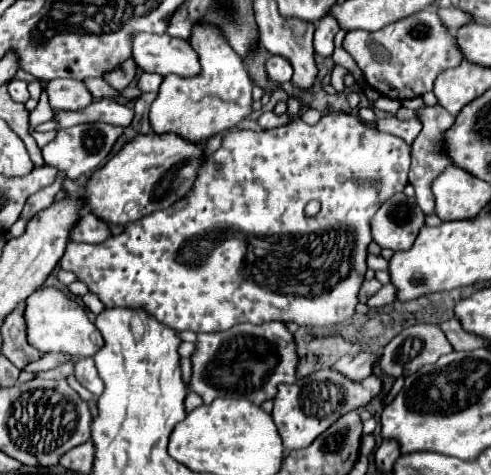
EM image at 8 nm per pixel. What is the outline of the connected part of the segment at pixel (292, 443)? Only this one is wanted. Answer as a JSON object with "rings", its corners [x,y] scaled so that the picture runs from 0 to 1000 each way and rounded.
{"rings":[[[662,773],[625,794],[605,798],[593,811],[568,811],[568,827],[556,840],[560,857],[552,874],[568,903],[580,945],[597,949],[633,937],[637,924],[650,920],[658,907],[666,907],[666,899],[674,899],[674,891],[682,891],[695,874],[743,857],[756,840],[772,836],[776,827],[780,827],[776,789],[752,789],[747,798],[715,802],[686,777]]]}

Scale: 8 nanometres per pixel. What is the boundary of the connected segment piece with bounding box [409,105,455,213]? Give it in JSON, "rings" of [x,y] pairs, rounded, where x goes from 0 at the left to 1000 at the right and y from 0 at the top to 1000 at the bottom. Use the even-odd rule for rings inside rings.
{"rings":[[[886,221],[886,225],[862,225],[853,229],[857,246],[853,255],[862,259],[857,280],[849,284],[849,293],[837,305],[837,364],[833,364],[833,385],[845,394],[845,415],[853,436],[866,448],[882,448],[882,419],[878,419],[878,377],[886,377],[886,368],[894,368],[894,360],[902,360],[902,352],[910,352],[919,339],[910,335],[910,326],[898,314],[898,288],[902,276],[910,276],[910,267],[919,267],[919,259],[927,255],[927,246],[914,234],[902,234],[902,225]]]}

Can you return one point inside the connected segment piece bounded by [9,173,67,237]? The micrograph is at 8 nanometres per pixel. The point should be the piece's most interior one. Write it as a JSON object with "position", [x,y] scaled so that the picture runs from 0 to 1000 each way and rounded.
{"position":[88,417]}

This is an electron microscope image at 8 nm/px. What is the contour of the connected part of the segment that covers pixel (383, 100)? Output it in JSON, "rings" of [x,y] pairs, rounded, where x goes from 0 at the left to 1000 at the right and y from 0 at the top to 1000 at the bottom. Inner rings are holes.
{"rings":[[[776,202],[764,217],[764,227],[788,236],[796,242],[807,242],[809,234],[817,225],[817,217],[807,208],[792,208],[790,204]]]}

